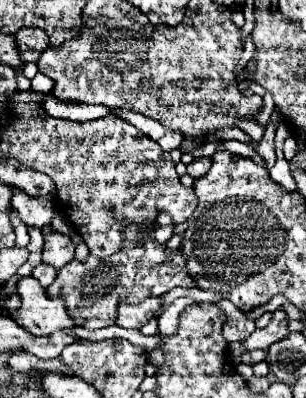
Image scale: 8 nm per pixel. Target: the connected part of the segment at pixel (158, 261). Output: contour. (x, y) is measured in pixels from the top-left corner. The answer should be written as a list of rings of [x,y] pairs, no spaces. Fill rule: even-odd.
[[[127,224],[123,228],[125,244],[119,254],[109,256],[109,260],[97,260],[95,256],[89,256],[87,262],[83,262],[83,264],[73,260],[71,264],[67,264],[67,268],[59,270],[57,280],[47,288],[47,296],[51,296],[51,298],[59,296],[67,304],[67,312],[71,312],[71,318],[75,320],[77,326],[95,330],[95,328],[105,328],[105,326],[115,324],[117,304],[121,304],[121,302],[139,304],[145,298],[161,296],[175,286],[183,286],[183,288],[195,286],[195,282],[191,280],[191,276],[185,270],[187,258],[181,252],[165,254],[163,252],[165,246],[155,240],[149,240],[149,238],[139,242],[143,238],[143,234],[151,232],[153,228],[155,226]],[[85,276],[95,276],[101,280],[99,280],[99,284],[89,288],[89,284],[85,284]]]

